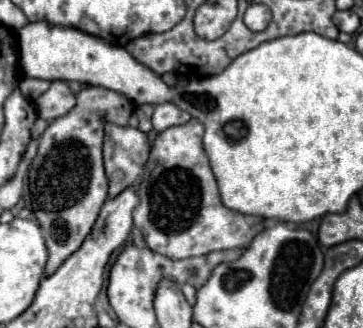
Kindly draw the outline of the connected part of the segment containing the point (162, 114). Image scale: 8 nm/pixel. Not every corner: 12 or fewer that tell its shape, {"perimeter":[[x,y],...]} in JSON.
{"perimeter":[[172,103],[156,105],[152,123],[160,133],[184,125],[190,115]]}

